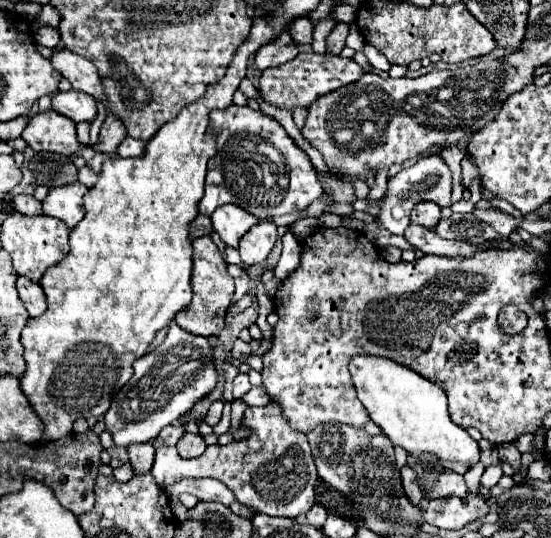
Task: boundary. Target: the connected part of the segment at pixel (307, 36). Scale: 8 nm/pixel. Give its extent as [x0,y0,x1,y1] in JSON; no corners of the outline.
[287,16,313,44]

